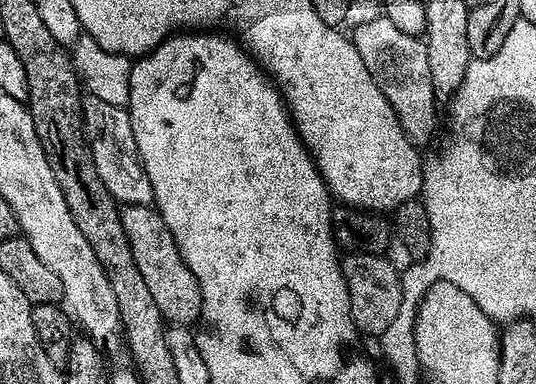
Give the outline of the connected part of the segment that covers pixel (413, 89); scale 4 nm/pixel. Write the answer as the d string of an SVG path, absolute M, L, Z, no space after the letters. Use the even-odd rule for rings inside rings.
M383 17L358 23L352 30L351 38L355 49L359 49L359 57L363 57L363 65L367 65L367 73L375 77L375 85L379 85L383 97L391 101L395 117L399 117L399 125L403 125L403 133L407 133L409 140L418 149L424 148L424 143L433 139L439 107L439 100L433 92L431 65L427 61L424 42L416 35L402 33Z

